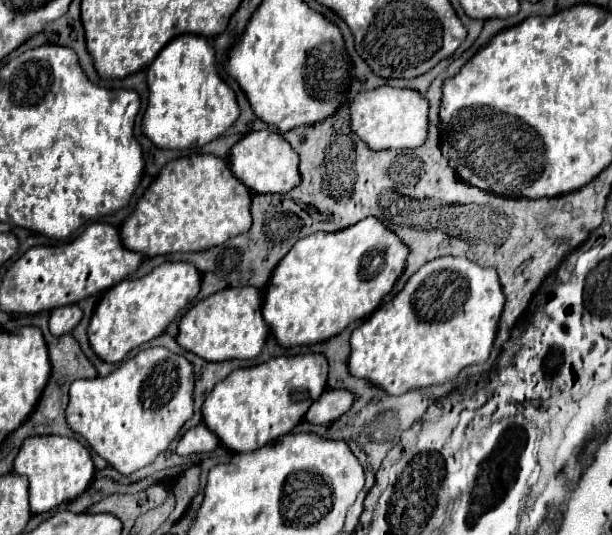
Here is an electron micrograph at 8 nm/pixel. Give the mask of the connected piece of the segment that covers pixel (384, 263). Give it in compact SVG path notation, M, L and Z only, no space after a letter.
M365 218L339 232L315 232L299 240L273 270L265 290L263 318L271 326L277 342L285 348L329 340L343 332L351 322L367 318L377 310L381 300L393 290L397 278L401 276L407 256L407 244L403 244L399 236L387 230L377 218Z

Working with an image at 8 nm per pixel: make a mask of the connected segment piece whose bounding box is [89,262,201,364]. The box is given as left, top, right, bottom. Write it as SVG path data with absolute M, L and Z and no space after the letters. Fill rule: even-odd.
M165 262L143 278L115 284L103 294L89 324L89 342L95 354L105 362L121 362L133 348L163 334L175 316L197 298L199 290L201 274L189 262Z

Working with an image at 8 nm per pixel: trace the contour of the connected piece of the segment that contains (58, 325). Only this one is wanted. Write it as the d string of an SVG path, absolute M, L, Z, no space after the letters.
M69 304L67 308L55 308L51 312L51 320L49 320L51 334L61 336L61 334L71 332L79 324L81 318L83 318L83 312L77 304Z

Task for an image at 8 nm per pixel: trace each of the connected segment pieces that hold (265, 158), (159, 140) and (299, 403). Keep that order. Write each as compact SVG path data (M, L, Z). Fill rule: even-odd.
M259 130L245 134L229 154L229 168L245 182L251 192L257 194L287 194L301 184L299 172L299 154L291 148L291 144L277 132Z
M175 36L147 68L149 106L143 114L143 132L159 148L193 148L223 136L239 118L235 92L219 78L215 48L203 36Z
M323 354L277 356L251 368L237 368L203 402L203 422L235 452L253 452L289 434L327 388L329 364Z

